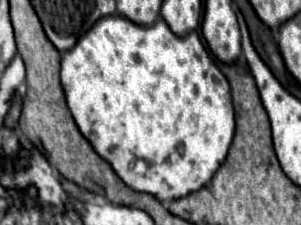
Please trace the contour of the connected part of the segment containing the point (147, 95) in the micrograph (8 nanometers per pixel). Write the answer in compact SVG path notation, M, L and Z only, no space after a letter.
M123 16L101 18L87 34L83 34L79 38L79 42L77 42L77 46L73 50L63 54L63 58L61 58L61 86L65 90L67 106L69 106L71 114L73 114L73 120L75 120L77 128L87 138L87 142L95 148L95 152L103 160L107 160L107 164L111 164L115 174L129 188L133 188L137 192L151 194L161 202L171 202L171 200L177 200L177 198L183 198L183 196L189 196L189 194L201 190L213 178L213 174L219 170L219 166L223 164L223 160L227 156L227 150L231 146L233 132L235 132L235 116L233 116L231 94L229 94L229 84L227 84L225 76L221 74L221 70L217 68L213 58L207 54L207 50L205 50L203 42L199 40L197 32L191 32L185 38L175 36L161 18L153 26L133 24L131 20L127 20Z

